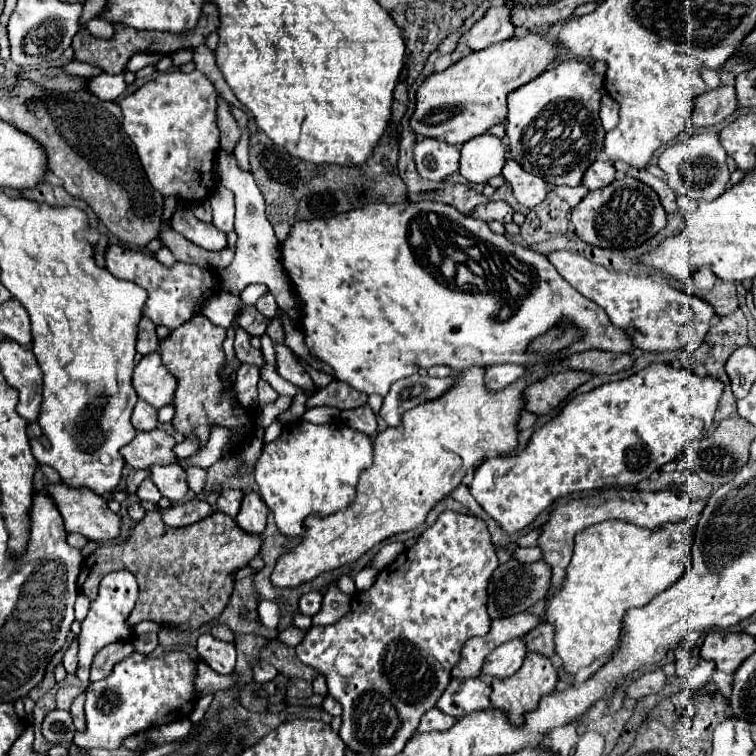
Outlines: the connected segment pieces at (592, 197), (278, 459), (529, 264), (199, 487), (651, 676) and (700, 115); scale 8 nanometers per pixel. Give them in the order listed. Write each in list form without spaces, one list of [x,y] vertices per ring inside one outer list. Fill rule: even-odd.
[[[621,176],[609,186],[589,192],[577,206],[573,206],[571,222],[575,234],[583,242],[601,248],[633,248],[655,236],[665,226],[665,210],[659,196],[647,184],[633,176]]]
[[[297,420],[283,426],[277,440],[263,446],[255,466],[255,482],[263,502],[275,516],[279,532],[287,538],[305,534],[305,518],[309,514],[329,516],[345,510],[355,500],[359,476],[373,460],[371,438],[349,428],[343,422],[309,424]]]
[[[417,202],[417,204],[369,204],[365,208],[359,210],[351,210],[345,214],[339,214],[335,218],[329,220],[301,220],[297,222],[297,226],[293,226],[289,238],[281,244],[281,260],[283,260],[283,268],[289,274],[293,288],[297,292],[297,298],[301,302],[301,310],[303,310],[303,328],[305,328],[305,344],[309,348],[309,352],[329,364],[335,372],[335,376],[347,384],[351,384],[353,388],[365,392],[365,394],[381,394],[385,396],[389,386],[401,378],[407,378],[411,374],[417,374],[419,368],[429,368],[435,364],[449,364],[453,370],[463,370],[467,366],[493,366],[493,364],[533,364],[539,358],[537,356],[529,356],[525,354],[529,342],[541,334],[545,334],[547,330],[551,330],[555,324],[561,322],[561,318],[569,318],[575,326],[581,328],[581,332],[585,334],[581,342],[575,342],[573,346],[569,346],[569,350],[565,350],[565,354],[573,354],[573,352],[581,352],[581,350],[591,350],[591,348],[601,348],[601,350],[611,350],[611,352],[637,352],[637,348],[633,346],[631,336],[623,330],[617,328],[615,324],[611,324],[607,312],[597,306],[595,302],[591,302],[589,298],[585,298],[583,294],[579,294],[559,272],[557,268],[547,260],[547,256],[533,252],[531,248],[519,246],[509,242],[505,236],[493,234],[487,226],[487,222],[483,220],[475,220],[471,216],[459,214],[457,210],[453,210],[453,206],[449,204],[441,204],[441,202]],[[467,248],[477,248],[479,250],[479,260],[465,260],[465,262],[455,262],[455,272],[453,274],[445,274],[443,272],[443,264],[445,264],[445,256],[447,252],[463,252]]]
[[[189,466],[185,468],[185,474],[187,474],[187,484],[189,484],[189,490],[193,494],[203,494],[205,490],[205,478],[207,478],[207,468],[199,468],[199,466]]]
[[[651,670],[641,674],[637,680],[633,680],[627,688],[625,688],[625,696],[629,698],[641,698],[647,694],[655,694],[663,688],[665,684],[665,674],[663,670]]]
[[[719,86],[715,90],[705,90],[695,102],[691,122],[693,126],[713,126],[729,118],[737,108],[735,88]]]

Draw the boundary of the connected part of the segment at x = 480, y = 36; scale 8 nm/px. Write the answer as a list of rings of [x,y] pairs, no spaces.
[[[501,4],[501,6],[489,8],[487,14],[479,22],[475,22],[471,30],[463,34],[461,40],[467,42],[471,50],[481,50],[511,38],[513,32],[515,32],[515,26],[511,22],[511,8],[507,4]]]

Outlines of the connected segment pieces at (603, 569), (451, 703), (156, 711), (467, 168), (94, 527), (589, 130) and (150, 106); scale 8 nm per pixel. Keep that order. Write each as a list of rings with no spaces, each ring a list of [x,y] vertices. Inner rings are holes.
[[[607,520],[585,528],[575,538],[575,550],[565,572],[563,586],[551,598],[545,598],[545,622],[555,628],[555,654],[563,660],[563,670],[575,674],[577,670],[593,664],[603,656],[611,656],[621,640],[623,616],[633,606],[645,606],[655,594],[677,582],[687,570],[691,556],[691,526],[687,522],[675,522],[659,528],[641,528],[623,520]]]
[[[453,678],[439,698],[437,708],[455,718],[463,718],[471,712],[485,710],[491,706],[491,686],[481,678]]]
[[[133,652],[131,656],[123,658],[121,662],[115,664],[115,668],[111,670],[111,674],[99,682],[91,682],[85,690],[87,694],[87,702],[85,702],[85,714],[87,714],[87,730],[85,732],[77,732],[73,738],[73,744],[79,748],[119,748],[123,744],[123,740],[131,734],[137,732],[145,732],[151,728],[159,728],[163,724],[169,722],[177,722],[183,720],[191,714],[193,710],[193,702],[197,700],[197,692],[195,688],[195,668],[197,668],[197,660],[193,660],[187,652],[165,652],[157,658],[147,658],[145,654]]]
[[[485,132],[461,148],[459,174],[473,184],[487,184],[489,178],[501,176],[505,166],[505,146],[501,138]]]
[[[47,484],[47,492],[55,498],[57,508],[65,520],[65,530],[67,532],[79,532],[89,540],[111,540],[117,538],[121,532],[121,516],[111,512],[107,506],[107,500],[93,490],[87,488],[73,488],[67,484]]]
[[[581,60],[559,62],[557,68],[545,70],[535,80],[527,82],[525,86],[517,88],[507,96],[507,138],[509,138],[509,152],[513,160],[517,160],[527,172],[545,178],[551,186],[579,186],[587,166],[579,164],[579,154],[597,154],[603,148],[605,130],[599,118],[599,100],[603,90],[603,76],[593,70],[591,64]]]
[[[181,70],[161,72],[153,80],[145,82],[139,90],[125,96],[119,102],[119,106],[123,110],[123,130],[133,140],[151,186],[165,196],[175,194],[177,198],[189,200],[189,202],[199,202],[209,198],[209,194],[215,190],[213,158],[219,146],[219,130],[215,120],[217,90],[207,80],[207,76],[199,70],[193,70],[189,74]]]

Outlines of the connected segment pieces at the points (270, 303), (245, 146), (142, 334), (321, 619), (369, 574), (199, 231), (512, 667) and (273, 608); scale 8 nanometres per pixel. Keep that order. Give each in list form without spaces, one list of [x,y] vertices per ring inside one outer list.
[[[267,292],[267,294],[263,294],[261,298],[259,298],[259,302],[257,302],[257,308],[259,308],[259,312],[263,312],[267,318],[271,318],[279,308],[277,308],[277,302],[275,302],[275,298]]]
[[[241,132],[239,140],[237,140],[237,144],[235,144],[235,158],[237,158],[237,162],[241,162],[243,170],[249,170],[247,150],[249,150],[249,132]]]
[[[141,318],[139,322],[139,338],[137,338],[137,352],[139,354],[151,354],[159,346],[159,338],[155,334],[155,324],[149,322],[149,318]]]
[[[335,582],[329,584],[325,596],[323,596],[323,604],[321,610],[311,616],[315,626],[327,626],[329,622],[335,622],[337,618],[341,618],[341,614],[345,614],[345,610],[349,610],[349,596],[343,594]]]
[[[363,568],[359,574],[355,574],[355,586],[357,590],[367,590],[373,584],[373,578],[377,578],[377,570],[375,568]]]
[[[191,212],[173,214],[171,228],[205,250],[223,250],[227,246],[225,232],[217,230],[213,224],[205,224],[197,220]]]
[[[521,638],[505,642],[503,646],[495,648],[487,658],[481,668],[481,678],[491,680],[491,678],[507,678],[515,674],[521,668],[521,662],[525,658],[525,644]]]
[[[261,600],[257,604],[257,616],[259,616],[259,622],[265,628],[277,628],[277,624],[279,624],[279,606],[271,600]]]

